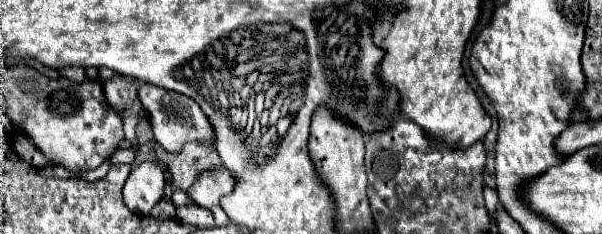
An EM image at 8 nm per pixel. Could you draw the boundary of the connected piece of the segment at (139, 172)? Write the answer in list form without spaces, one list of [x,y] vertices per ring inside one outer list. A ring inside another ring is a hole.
[[[141,162],[133,168],[123,186],[123,200],[129,210],[149,214],[151,208],[163,198],[165,178],[157,162]]]

